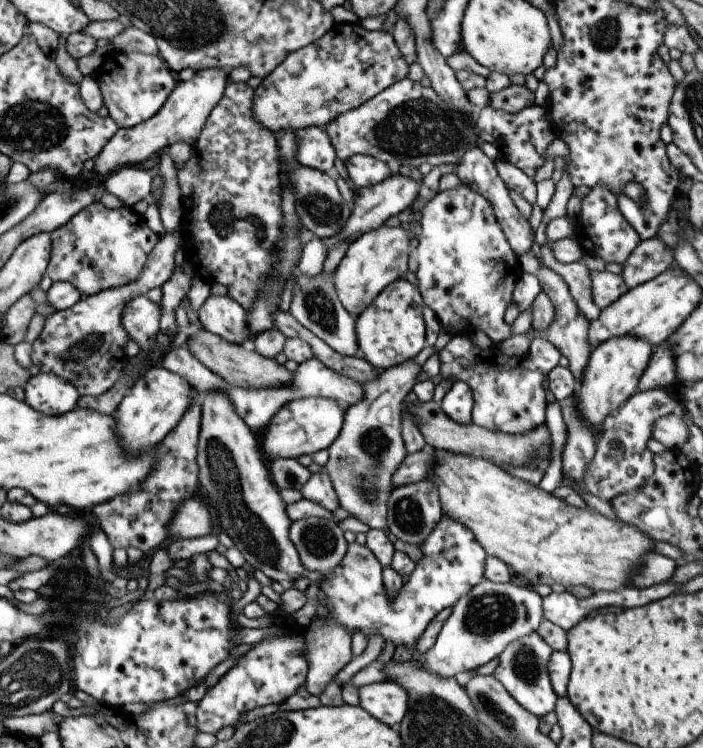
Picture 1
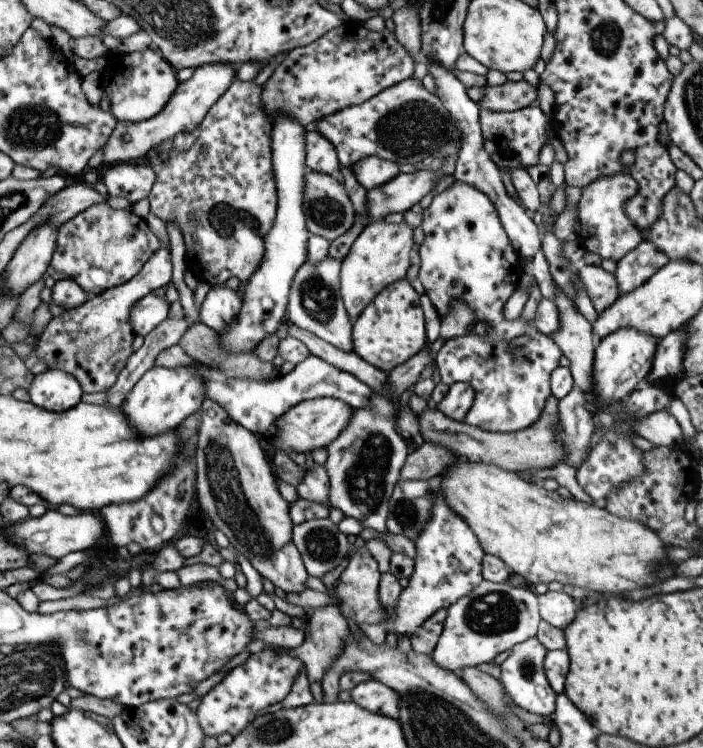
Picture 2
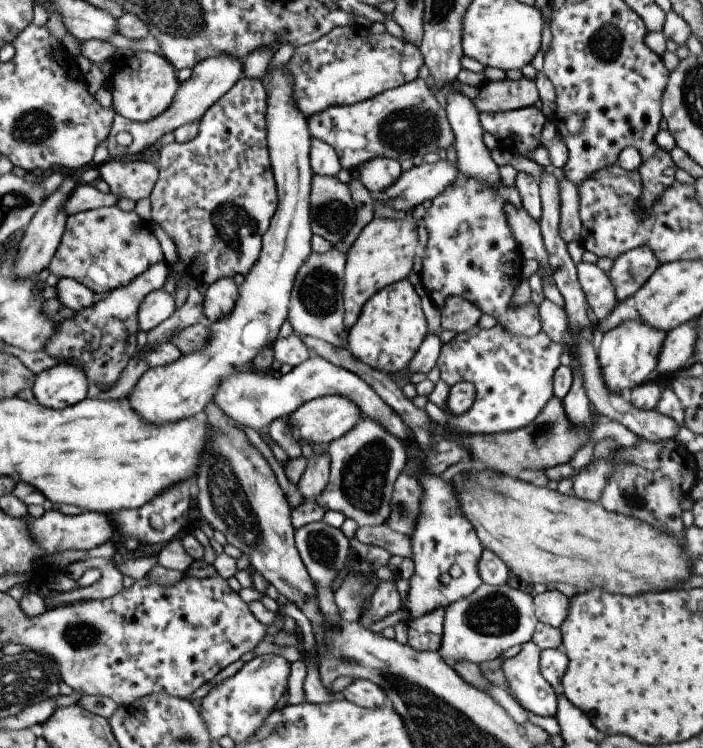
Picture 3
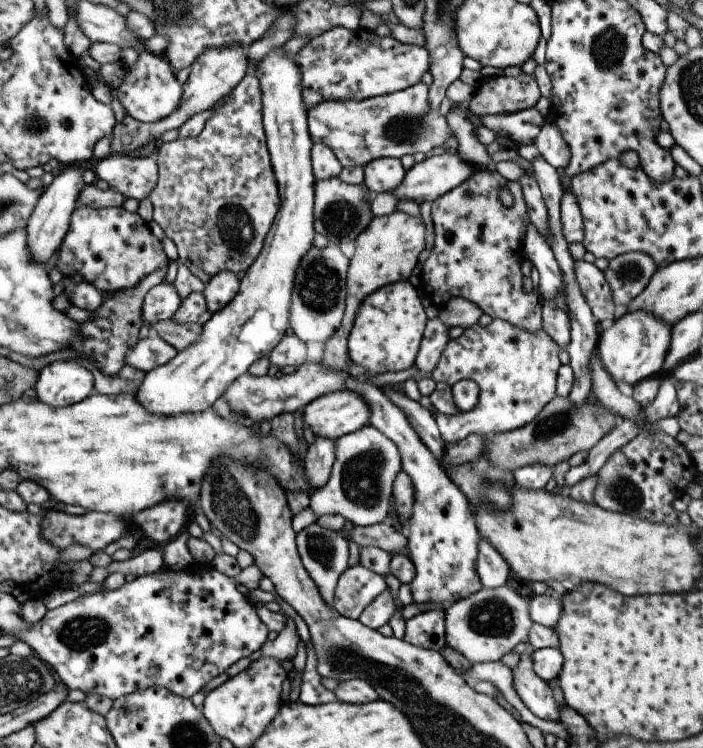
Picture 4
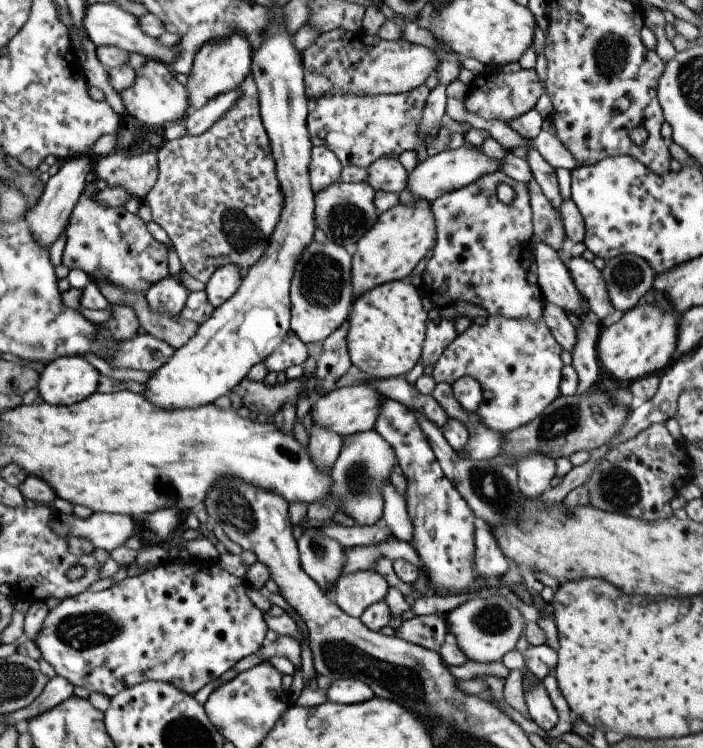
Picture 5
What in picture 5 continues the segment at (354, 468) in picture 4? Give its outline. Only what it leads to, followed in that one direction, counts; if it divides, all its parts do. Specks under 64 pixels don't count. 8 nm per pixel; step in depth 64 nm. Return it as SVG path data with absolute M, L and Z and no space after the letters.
M370 430L346 437L342 452L331 471L330 498L324 502L312 502L308 506L306 526L312 526L318 520L331 520L336 510L342 510L346 516L350 516L357 526L371 526L381 522L384 505L382 486L390 479L394 464L397 464L397 460L392 446L377 431Z

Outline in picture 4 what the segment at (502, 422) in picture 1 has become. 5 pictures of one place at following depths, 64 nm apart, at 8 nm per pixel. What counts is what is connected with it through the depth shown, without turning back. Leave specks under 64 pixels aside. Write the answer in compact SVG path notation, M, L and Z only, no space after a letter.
M494 318L488 326L482 327L477 323L464 329L462 336L448 342L438 365L430 372L431 378L436 383L444 382L450 386L463 379L474 380L480 388L480 398L473 410L460 415L454 413L445 415L436 411L436 425L444 441L448 444L462 442L464 438L476 432L489 437L523 428L534 421L534 418L557 397L558 370L562 366L559 359L560 352L560 346L546 334L543 328L538 332L529 332L513 326L510 322Z

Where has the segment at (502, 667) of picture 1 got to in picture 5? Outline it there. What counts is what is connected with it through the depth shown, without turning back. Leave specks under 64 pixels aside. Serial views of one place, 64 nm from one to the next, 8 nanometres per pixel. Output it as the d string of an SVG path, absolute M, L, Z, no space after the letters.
M523 684L526 706L532 721L544 731L555 728L559 722L558 712L550 701L549 694L543 684Z

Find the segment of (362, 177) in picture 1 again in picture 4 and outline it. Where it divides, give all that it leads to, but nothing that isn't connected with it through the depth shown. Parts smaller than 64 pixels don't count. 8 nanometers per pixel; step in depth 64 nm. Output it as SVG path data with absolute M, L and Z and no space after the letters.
M393 157L378 158L363 168L363 184L372 195L398 190L400 182L406 176L401 160Z

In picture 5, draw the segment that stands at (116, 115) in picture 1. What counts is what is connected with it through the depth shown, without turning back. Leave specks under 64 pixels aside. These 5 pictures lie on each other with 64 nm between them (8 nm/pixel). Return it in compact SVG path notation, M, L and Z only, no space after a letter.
M150 60L136 71L136 80L130 88L119 92L126 113L139 121L145 128L166 128L171 124L181 123L189 115L190 94L188 88L180 84L169 66Z

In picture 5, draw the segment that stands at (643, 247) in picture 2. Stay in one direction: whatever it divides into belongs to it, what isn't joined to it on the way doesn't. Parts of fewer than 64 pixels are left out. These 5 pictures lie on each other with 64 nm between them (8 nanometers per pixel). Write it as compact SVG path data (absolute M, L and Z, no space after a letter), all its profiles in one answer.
M625 253L606 261L600 272L614 310L626 313L642 302L654 282L654 270L640 256Z

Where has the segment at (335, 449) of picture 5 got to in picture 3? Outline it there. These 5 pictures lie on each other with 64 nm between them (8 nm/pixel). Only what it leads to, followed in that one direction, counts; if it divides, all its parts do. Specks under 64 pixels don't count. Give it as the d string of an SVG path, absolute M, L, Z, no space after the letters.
M327 452L322 455L314 453L308 460L304 473L294 487L300 491L304 499L314 500L324 492L331 471L329 462L330 455Z

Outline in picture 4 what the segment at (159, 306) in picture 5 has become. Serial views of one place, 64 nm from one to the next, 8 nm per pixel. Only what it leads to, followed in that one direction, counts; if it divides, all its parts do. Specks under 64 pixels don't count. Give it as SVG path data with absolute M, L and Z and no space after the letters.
M162 282L154 286L144 298L141 310L143 325L156 324L156 322L172 319L178 312L183 299L174 284Z

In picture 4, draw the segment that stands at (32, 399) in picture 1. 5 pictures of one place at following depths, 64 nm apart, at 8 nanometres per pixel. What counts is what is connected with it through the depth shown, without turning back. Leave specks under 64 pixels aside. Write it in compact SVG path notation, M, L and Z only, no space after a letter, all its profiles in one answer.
M80 359L58 361L42 368L34 389L37 400L60 408L89 398L94 388L91 368Z

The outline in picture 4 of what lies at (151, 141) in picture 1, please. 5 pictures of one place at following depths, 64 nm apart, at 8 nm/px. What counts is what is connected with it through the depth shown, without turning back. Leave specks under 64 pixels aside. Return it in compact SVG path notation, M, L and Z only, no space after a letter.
M234 42L232 46L216 46L216 48L206 48L194 63L190 66L190 76L188 80L182 84L182 104L178 106L180 110L174 112L168 118L162 118L162 122L154 122L154 124L137 122L125 113L124 108L120 105L120 100L116 96L112 98L110 106L116 118L116 126L112 132L111 153L113 155L124 154L140 148L150 140L160 138L164 132L168 130L180 129L194 114L209 110L218 103L220 98L230 95L230 92L240 84L242 78L251 72L250 60L246 58L244 46L240 46L238 42Z

